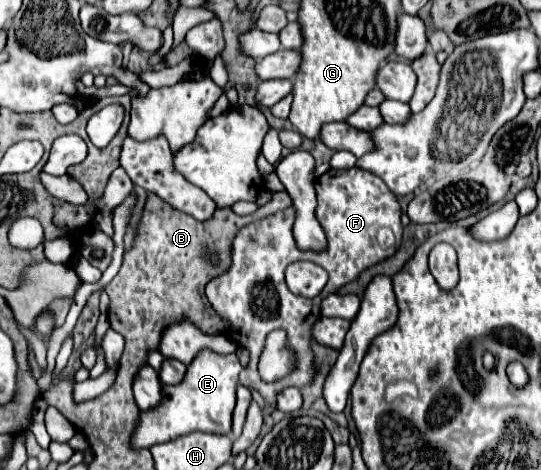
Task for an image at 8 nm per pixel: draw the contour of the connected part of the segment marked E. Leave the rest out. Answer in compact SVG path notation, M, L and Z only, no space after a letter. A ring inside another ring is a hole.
M210 349L200 351L200 355L196 355L192 363L186 367L184 379L178 385L162 385L162 401L148 411L140 411L138 423L130 437L130 447L152 447L156 443L164 443L190 431L228 435L232 427L232 411L236 405L236 385L240 371L242 367L234 353L218 355Z

